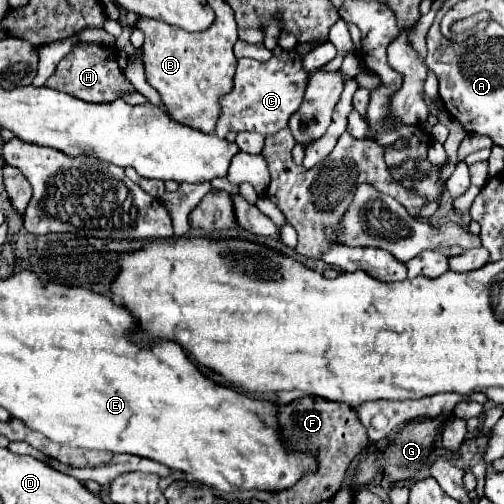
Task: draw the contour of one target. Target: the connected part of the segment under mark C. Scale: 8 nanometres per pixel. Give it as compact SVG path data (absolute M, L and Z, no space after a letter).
M295 48L283 50L281 56L271 56L267 62L241 58L237 64L235 88L221 100L221 118L217 122L215 134L225 138L229 130L249 130L263 136L273 136L277 130L287 128L291 114L299 110L307 82L309 72L303 68L303 56Z

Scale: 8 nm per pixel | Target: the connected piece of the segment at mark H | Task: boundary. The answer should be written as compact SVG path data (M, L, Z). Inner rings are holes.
M77 42L73 50L59 62L57 70L47 78L45 82L47 88L59 90L65 94L71 94L79 100L85 102L115 102L127 92L135 92L133 84L125 78L117 64L117 48L113 46L101 46L101 44L87 44L87 42Z

